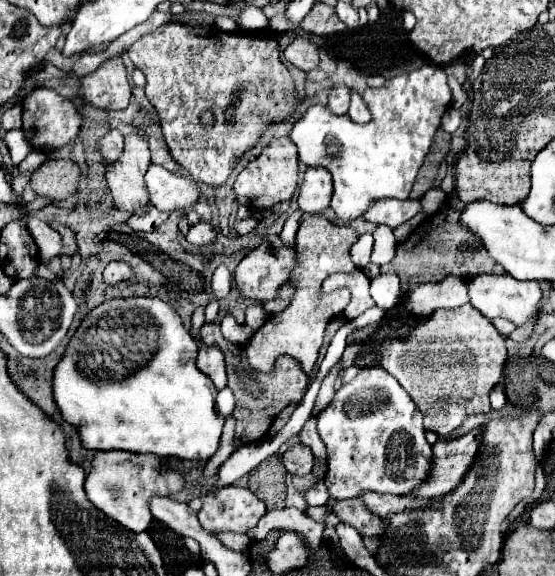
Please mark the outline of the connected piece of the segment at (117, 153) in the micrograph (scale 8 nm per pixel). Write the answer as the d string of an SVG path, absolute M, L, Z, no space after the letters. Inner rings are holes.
M111 129L111 131L99 141L99 153L101 153L101 157L103 157L105 161L113 163L113 161L116 161L122 155L124 145L123 135L121 135L119 131Z

